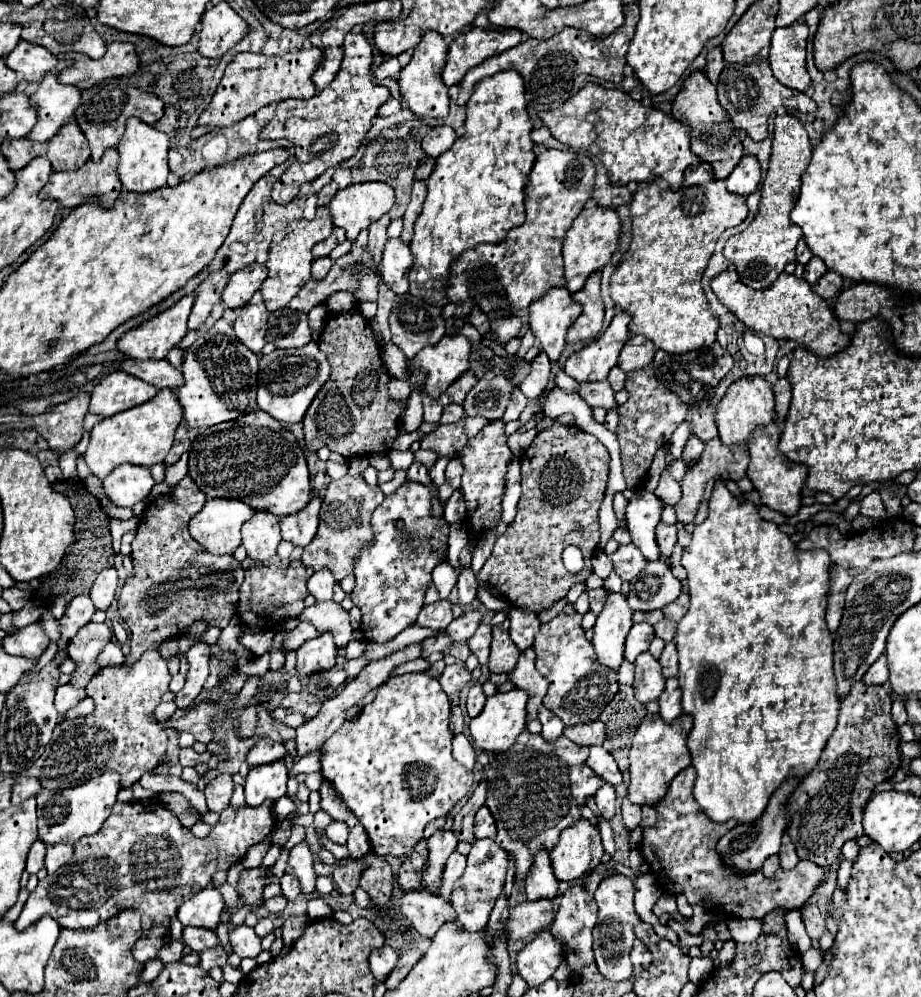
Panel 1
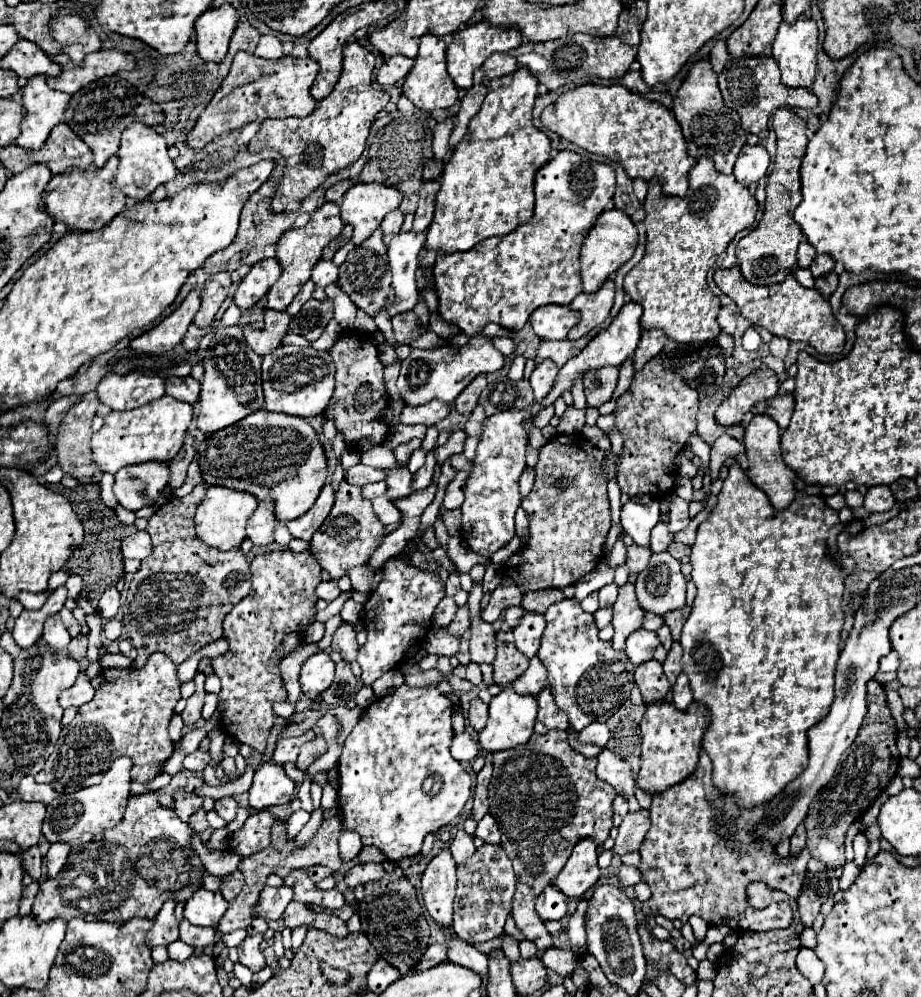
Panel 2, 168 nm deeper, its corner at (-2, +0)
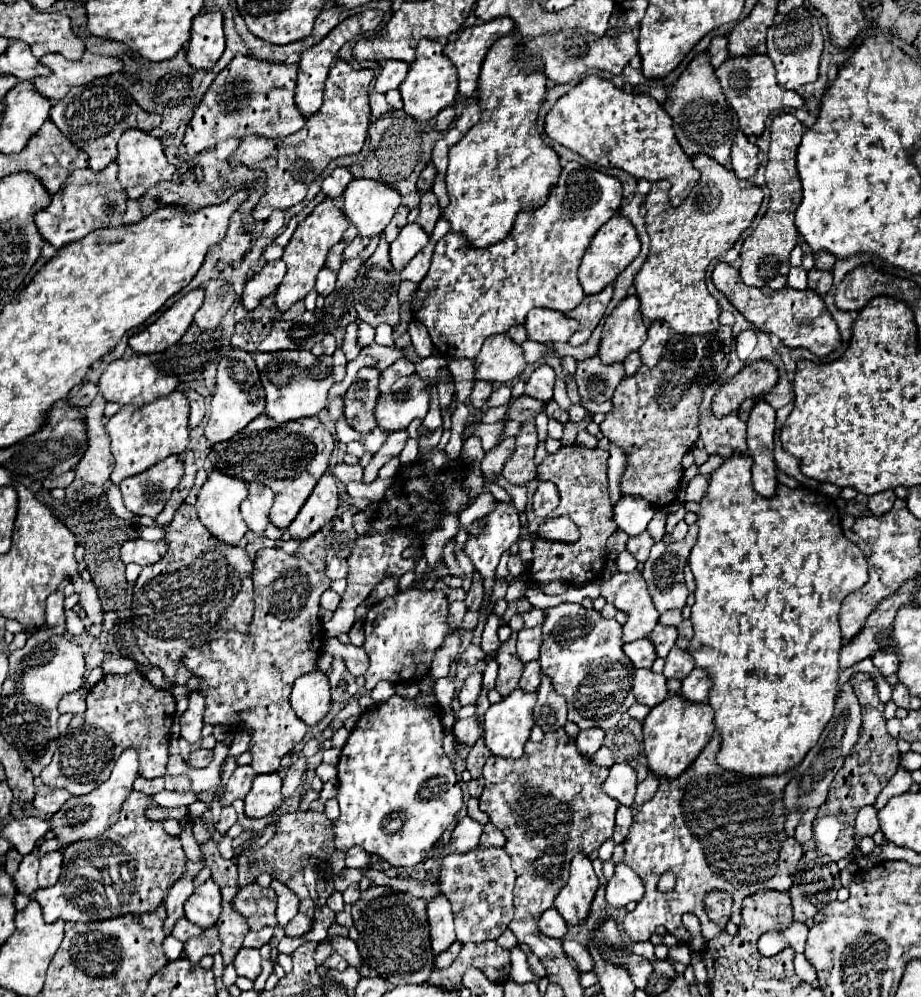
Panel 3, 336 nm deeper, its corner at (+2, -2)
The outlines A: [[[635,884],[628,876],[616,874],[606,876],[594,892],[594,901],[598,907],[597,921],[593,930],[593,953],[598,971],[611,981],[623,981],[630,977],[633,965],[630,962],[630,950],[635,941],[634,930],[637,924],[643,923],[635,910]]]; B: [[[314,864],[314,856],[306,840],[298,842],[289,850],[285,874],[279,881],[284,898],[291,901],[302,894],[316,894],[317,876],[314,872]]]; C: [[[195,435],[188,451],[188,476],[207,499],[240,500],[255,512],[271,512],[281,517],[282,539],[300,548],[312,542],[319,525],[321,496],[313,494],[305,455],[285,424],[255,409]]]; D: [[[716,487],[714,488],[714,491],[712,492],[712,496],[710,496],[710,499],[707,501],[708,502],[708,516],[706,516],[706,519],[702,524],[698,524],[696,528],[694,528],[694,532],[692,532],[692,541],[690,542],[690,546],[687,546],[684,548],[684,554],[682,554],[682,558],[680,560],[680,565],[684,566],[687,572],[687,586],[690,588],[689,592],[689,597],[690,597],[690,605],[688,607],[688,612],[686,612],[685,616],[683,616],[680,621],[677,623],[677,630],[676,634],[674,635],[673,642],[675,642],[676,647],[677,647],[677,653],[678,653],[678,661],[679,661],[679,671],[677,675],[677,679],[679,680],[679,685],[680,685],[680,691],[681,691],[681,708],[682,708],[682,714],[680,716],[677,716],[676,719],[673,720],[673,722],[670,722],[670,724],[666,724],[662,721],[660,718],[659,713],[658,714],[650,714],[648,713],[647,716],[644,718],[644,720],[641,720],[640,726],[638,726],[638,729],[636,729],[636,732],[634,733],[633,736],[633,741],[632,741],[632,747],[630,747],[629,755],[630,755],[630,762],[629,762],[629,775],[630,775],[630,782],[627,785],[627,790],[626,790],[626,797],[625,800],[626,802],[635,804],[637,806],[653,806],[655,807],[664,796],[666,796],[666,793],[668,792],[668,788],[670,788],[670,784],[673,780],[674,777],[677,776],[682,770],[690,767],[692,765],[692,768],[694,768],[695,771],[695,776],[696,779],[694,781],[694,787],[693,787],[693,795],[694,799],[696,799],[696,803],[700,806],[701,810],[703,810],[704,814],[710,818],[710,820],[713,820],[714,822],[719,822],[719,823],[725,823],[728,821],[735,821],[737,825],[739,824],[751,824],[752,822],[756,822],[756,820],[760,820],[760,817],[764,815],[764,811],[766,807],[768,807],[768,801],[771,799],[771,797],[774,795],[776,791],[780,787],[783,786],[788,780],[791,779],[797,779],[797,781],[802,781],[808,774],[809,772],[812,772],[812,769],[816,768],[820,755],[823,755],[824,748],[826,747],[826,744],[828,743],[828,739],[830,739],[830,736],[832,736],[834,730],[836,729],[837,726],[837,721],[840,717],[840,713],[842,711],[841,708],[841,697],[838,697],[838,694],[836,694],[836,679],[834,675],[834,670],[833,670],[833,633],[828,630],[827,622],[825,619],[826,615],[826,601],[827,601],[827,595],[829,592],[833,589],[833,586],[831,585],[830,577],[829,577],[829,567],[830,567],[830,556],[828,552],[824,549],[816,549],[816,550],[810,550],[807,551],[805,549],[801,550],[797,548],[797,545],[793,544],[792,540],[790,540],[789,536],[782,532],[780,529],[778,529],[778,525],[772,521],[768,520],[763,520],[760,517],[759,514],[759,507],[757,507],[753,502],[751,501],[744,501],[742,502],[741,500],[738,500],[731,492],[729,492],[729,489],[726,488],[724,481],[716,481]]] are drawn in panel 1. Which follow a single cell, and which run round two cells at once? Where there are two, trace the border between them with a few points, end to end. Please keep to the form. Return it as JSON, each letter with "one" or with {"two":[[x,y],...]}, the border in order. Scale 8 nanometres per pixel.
{"A":"one","B":{"two":[[285,873],[290,872],[299,881],[299,888],[302,893]]},"C":{"two":[[312,493],[310,499],[303,507],[293,514],[281,517]]},"D":{"two":[[682,713],[687,713],[692,720],[691,728],[685,740],[691,764]]}}

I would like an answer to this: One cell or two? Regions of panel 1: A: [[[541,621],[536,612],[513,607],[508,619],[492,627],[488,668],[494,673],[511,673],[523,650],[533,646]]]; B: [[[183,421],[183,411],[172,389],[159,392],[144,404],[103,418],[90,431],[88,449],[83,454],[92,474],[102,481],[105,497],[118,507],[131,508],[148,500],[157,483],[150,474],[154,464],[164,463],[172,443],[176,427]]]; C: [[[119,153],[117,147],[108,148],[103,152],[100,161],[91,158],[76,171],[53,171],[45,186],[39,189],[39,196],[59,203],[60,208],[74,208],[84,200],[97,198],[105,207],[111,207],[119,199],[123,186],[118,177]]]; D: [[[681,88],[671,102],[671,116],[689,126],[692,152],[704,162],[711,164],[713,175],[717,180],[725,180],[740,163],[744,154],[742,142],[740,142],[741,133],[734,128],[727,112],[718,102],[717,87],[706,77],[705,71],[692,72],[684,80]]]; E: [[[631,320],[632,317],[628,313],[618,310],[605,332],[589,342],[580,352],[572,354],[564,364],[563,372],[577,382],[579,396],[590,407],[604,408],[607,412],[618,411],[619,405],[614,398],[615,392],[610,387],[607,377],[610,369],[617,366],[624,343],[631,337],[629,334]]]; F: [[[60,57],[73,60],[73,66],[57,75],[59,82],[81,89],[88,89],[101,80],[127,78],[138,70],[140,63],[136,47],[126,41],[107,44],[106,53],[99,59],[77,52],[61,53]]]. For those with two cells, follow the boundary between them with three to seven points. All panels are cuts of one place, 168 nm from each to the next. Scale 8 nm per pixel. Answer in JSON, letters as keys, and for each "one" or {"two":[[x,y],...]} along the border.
{"A":{"two":[[508,619],[509,638],[521,650]]},"B":{"two":[[149,469],[133,463],[121,463],[101,480]]},"C":"one","D":"one","E":{"two":[[606,381],[583,381],[578,384]]},"F":"one"}

